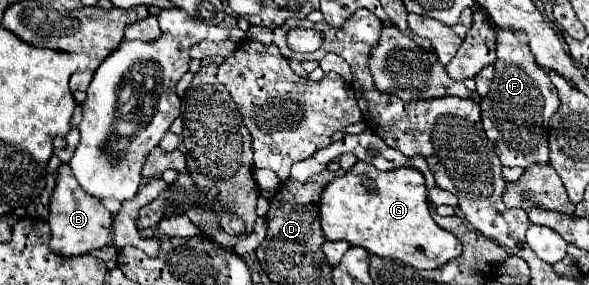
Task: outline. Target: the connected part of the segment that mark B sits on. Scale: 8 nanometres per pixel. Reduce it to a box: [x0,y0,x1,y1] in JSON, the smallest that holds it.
[48,163,112,257]

